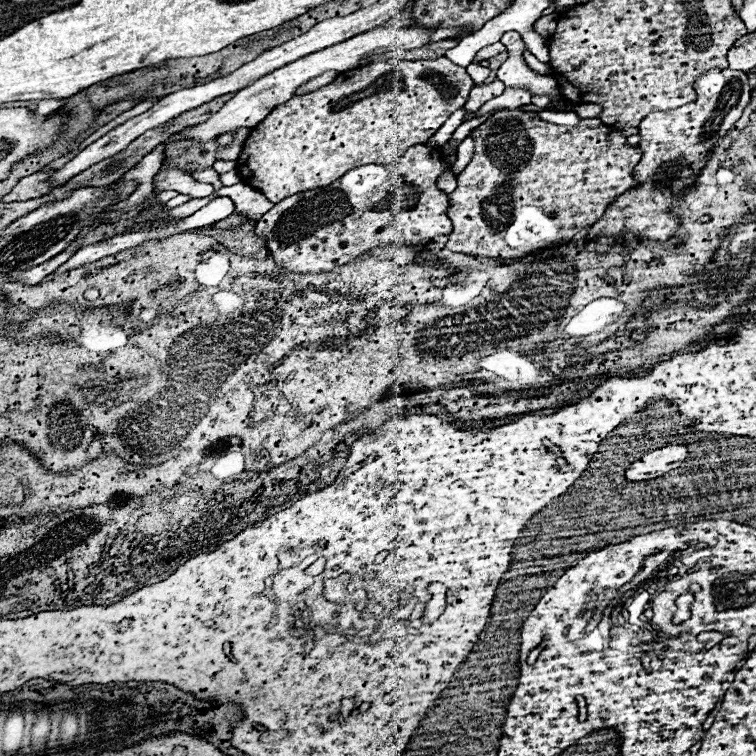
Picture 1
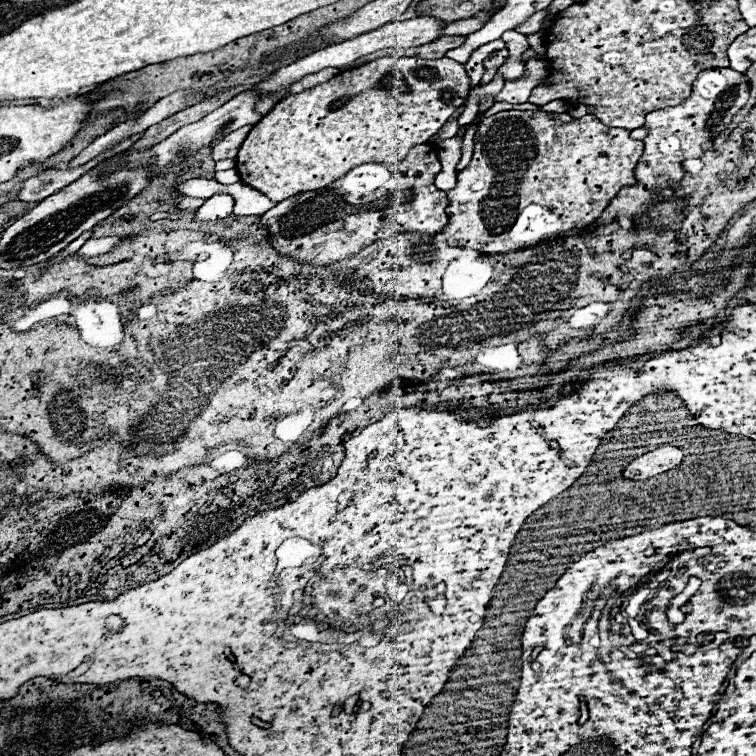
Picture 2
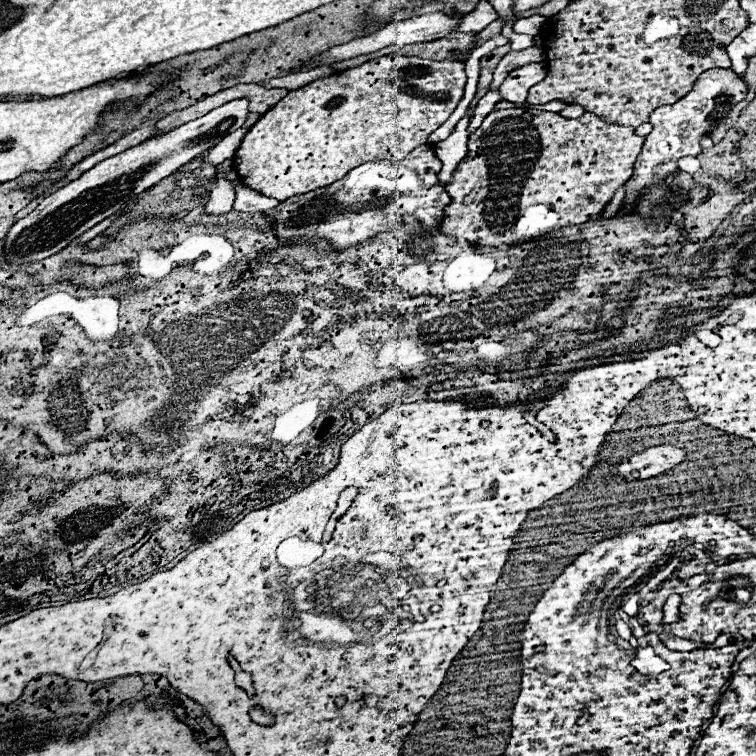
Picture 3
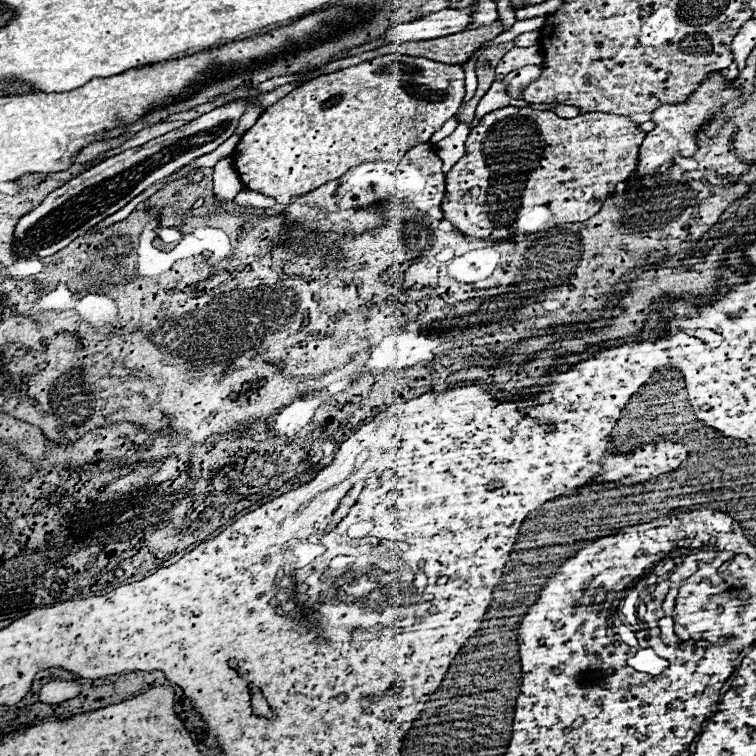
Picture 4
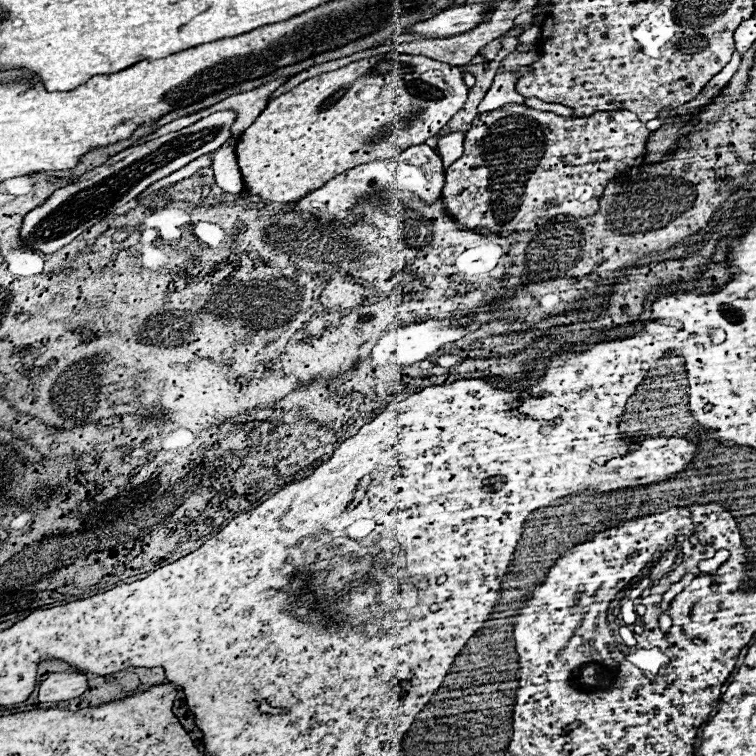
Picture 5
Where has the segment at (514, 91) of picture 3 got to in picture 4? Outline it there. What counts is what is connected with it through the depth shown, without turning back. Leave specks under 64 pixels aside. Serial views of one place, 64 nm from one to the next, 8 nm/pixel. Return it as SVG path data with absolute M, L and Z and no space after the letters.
M528 65L510 72L504 78L506 92L512 98L522 98L522 90L536 80L541 72L541 65Z

